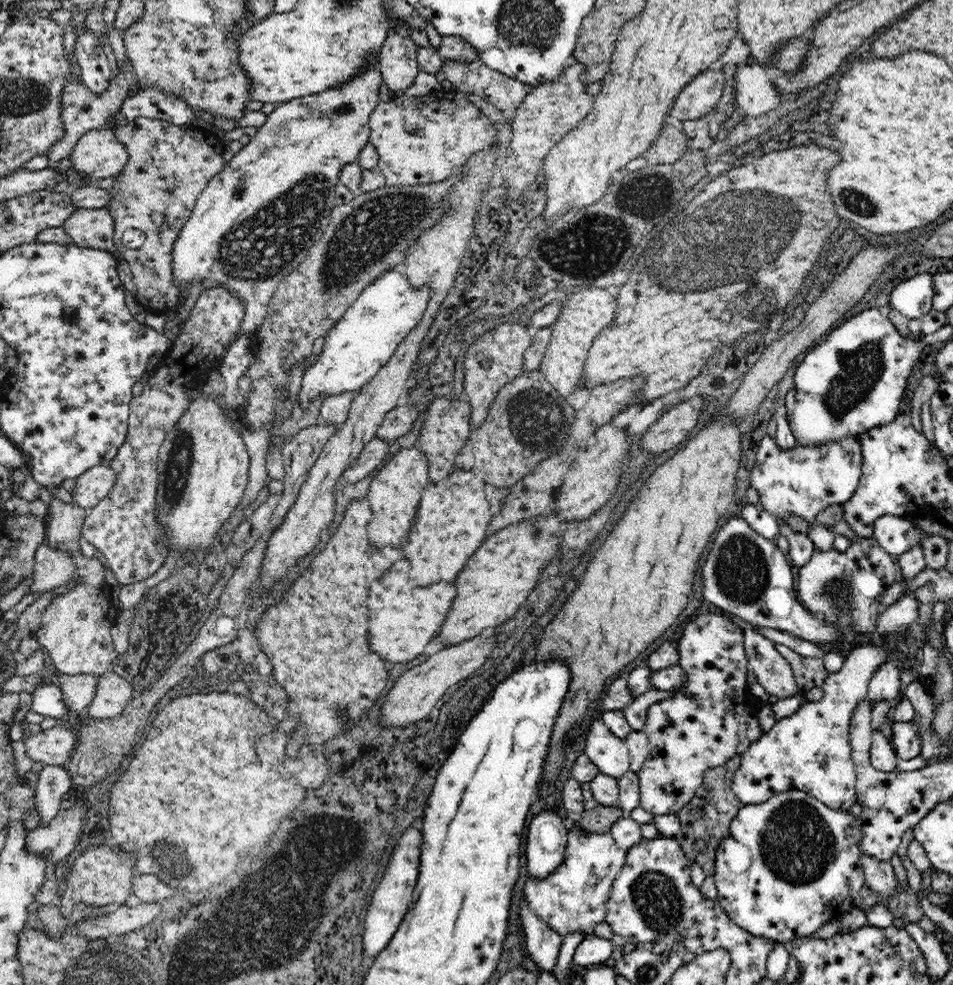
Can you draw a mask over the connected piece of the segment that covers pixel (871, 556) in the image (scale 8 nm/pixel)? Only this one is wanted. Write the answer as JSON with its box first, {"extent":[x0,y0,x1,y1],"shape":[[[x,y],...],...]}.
{"extent":[795,536,899,638],"shape":[[[873,536],[850,540],[851,546],[845,551],[832,548],[822,552],[814,548],[810,562],[798,568],[795,590],[802,606],[812,615],[870,638],[877,630],[878,608],[882,606],[880,597],[898,580],[899,569],[896,558],[882,549]]]}

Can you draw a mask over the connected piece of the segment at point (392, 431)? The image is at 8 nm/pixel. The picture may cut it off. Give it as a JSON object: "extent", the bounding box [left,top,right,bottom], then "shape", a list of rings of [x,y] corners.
{"extent":[376,402,420,441],"shape":[[[403,402],[386,413],[380,428],[376,432],[376,437],[391,441],[404,434],[408,434],[414,422],[418,420],[420,410],[416,406],[408,405]]]}

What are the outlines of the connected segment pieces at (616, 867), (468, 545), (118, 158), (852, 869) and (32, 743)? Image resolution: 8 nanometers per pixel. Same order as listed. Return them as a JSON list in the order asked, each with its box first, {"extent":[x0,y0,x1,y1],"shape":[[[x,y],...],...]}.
[{"extent":[523,815,643,938],"shape":[[[628,815],[621,816],[602,834],[580,830],[575,822],[565,824],[568,840],[560,866],[544,880],[530,876],[523,888],[524,897],[533,913],[561,938],[572,932],[594,935],[596,926],[606,920],[606,902],[610,898],[612,882],[622,870],[628,850],[643,838],[641,824]]]},{"extent":[402,469,492,584],"shape":[[[455,469],[448,475],[448,478],[431,481],[426,486],[418,510],[416,510],[416,518],[412,522],[408,544],[402,548],[404,556],[412,562],[412,574],[424,574],[424,578],[432,578],[432,582],[452,582],[454,584],[454,580],[458,579],[468,560],[485,542],[488,526],[492,520],[490,503],[486,500],[482,486],[484,482],[465,469]]]},{"extent":[71,129,128,180],"shape":[[[112,129],[90,130],[71,150],[71,161],[78,175],[90,180],[116,177],[128,162],[128,151],[116,139]]]},{"extent":[713,788,865,943],"shape":[[[796,788],[772,795],[766,802],[742,806],[732,818],[729,829],[728,839],[716,851],[713,875],[717,901],[741,929],[754,936],[785,943],[814,934],[824,922],[838,921],[854,907],[865,884],[859,847],[863,832],[857,816],[834,810]]]},{"extent":[24,725,76,766],"shape":[[[57,725],[30,734],[24,739],[26,752],[34,763],[63,766],[70,760],[76,746],[76,732]]]}]

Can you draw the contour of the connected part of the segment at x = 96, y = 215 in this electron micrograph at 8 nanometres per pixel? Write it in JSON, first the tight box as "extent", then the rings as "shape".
{"extent":[62,208,118,253],"shape":[[[105,208],[78,209],[62,226],[79,247],[118,253],[114,242],[114,219]]]}

